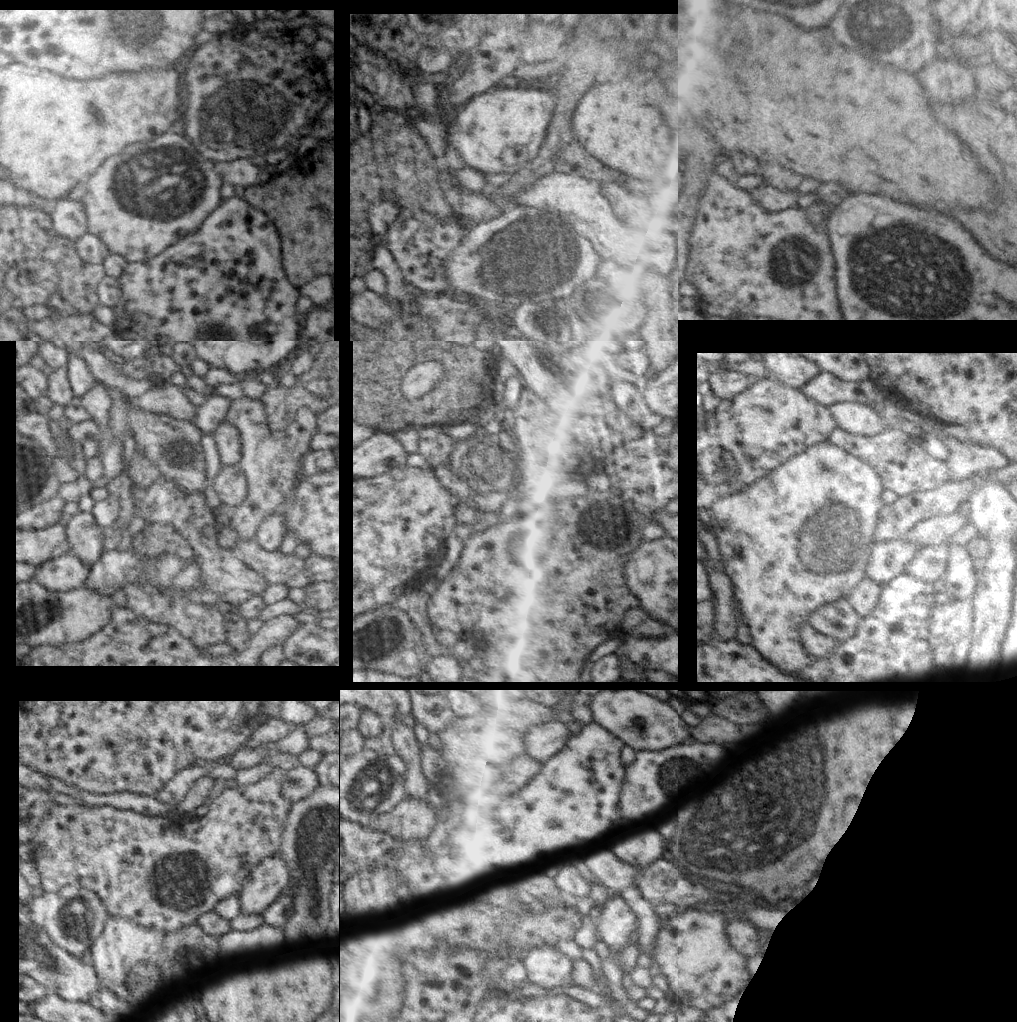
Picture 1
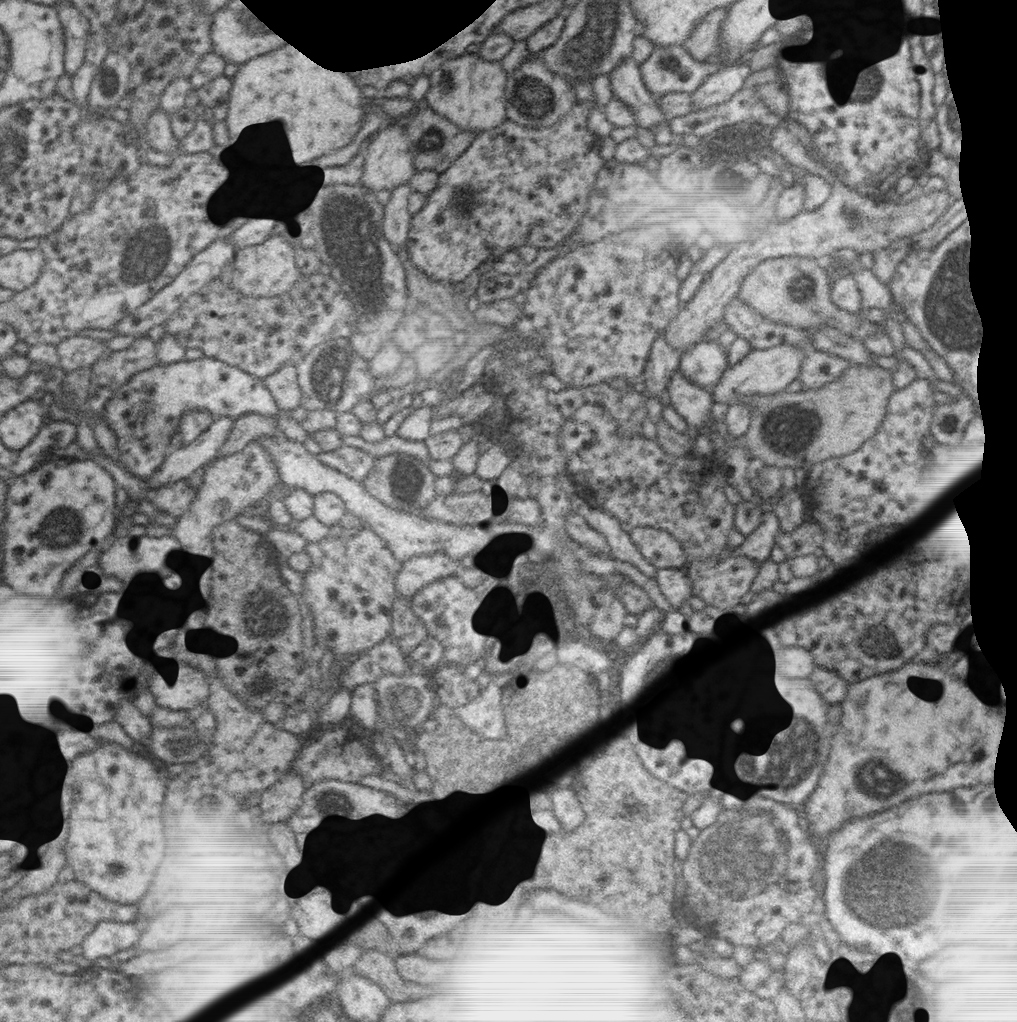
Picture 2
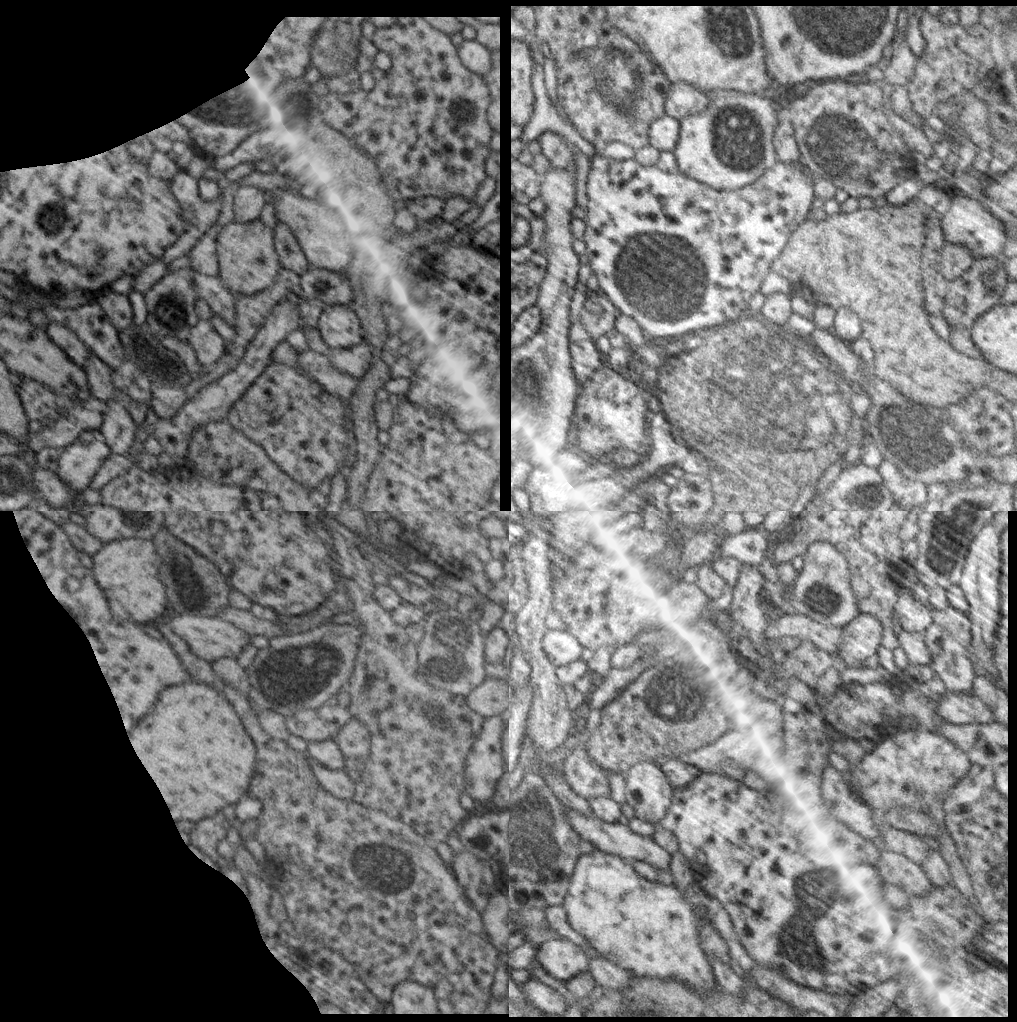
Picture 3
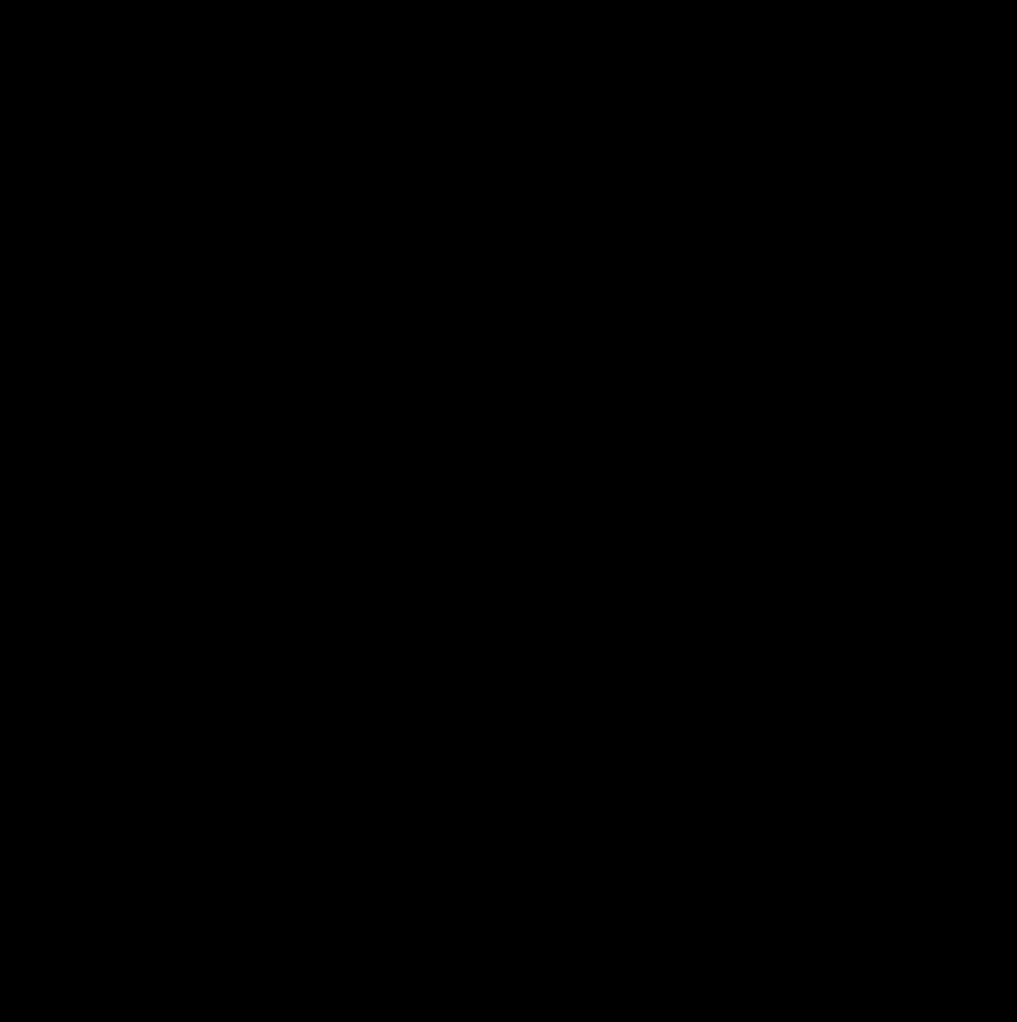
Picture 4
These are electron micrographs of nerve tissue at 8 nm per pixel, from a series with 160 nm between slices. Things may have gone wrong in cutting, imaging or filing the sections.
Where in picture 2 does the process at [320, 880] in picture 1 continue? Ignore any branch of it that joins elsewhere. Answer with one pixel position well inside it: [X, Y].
[347, 225]

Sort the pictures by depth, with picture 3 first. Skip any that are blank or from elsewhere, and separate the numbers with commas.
3, 2, 1

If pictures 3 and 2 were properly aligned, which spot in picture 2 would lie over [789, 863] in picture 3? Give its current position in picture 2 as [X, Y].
[72, 693]

